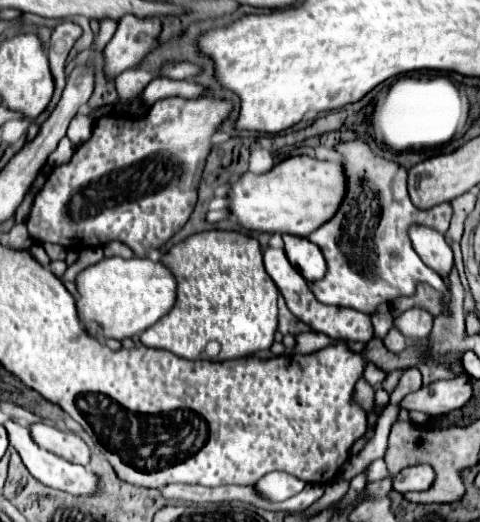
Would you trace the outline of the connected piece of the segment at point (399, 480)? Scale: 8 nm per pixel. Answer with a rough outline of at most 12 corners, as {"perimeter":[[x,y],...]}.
{"perimeter":[[430,464],[404,468],[394,490],[428,490],[436,472]]}

